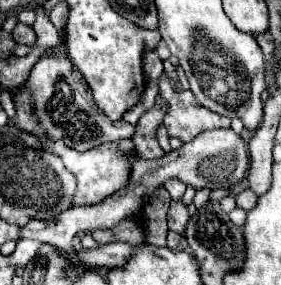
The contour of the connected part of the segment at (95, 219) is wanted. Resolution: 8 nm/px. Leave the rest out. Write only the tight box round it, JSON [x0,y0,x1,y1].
[20,130,248,252]

